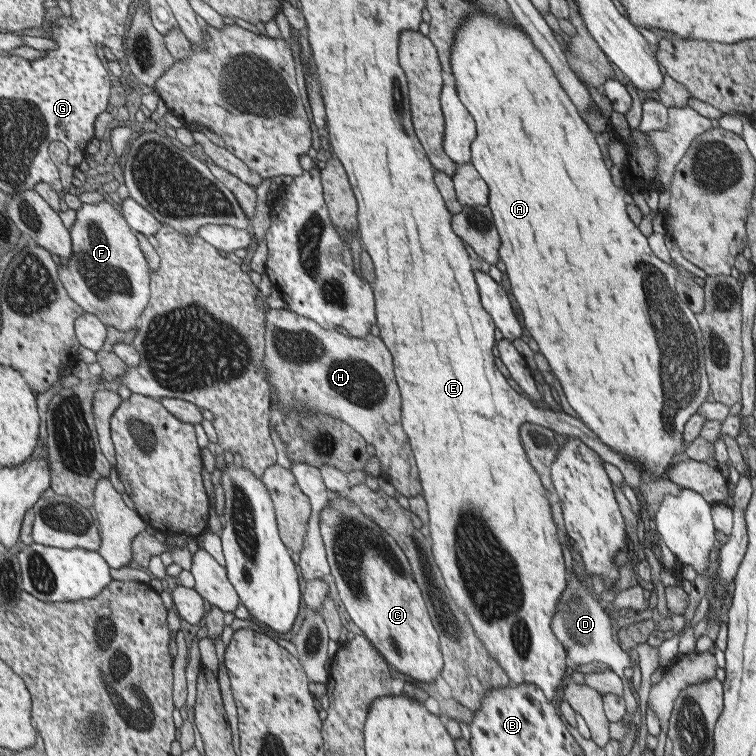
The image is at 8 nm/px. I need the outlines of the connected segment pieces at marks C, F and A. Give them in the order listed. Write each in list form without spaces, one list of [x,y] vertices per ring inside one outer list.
[[[344,493],[330,494],[327,506],[319,514],[318,529],[337,595],[351,622],[363,632],[363,636],[376,646],[377,650],[380,650],[385,662],[394,666],[399,674],[403,674],[401,678],[415,678],[421,682],[434,680],[443,668],[443,660],[437,648],[439,646],[437,632],[429,622],[425,604],[421,600],[421,592],[411,576],[411,568],[393,537],[371,522],[367,516],[363,516],[357,505],[353,504]]]
[[[109,202],[84,204],[77,211],[76,220],[70,228],[74,252],[66,267],[62,266],[61,280],[68,289],[71,298],[78,302],[87,313],[98,316],[108,327],[114,326],[123,332],[135,332],[145,308],[152,295],[152,268],[150,267],[138,233],[131,228],[121,208]]]
[[[473,13],[461,22],[461,30],[457,30],[457,42],[453,42],[453,72],[451,79],[455,87],[458,100],[467,108],[467,113],[473,116],[477,134],[470,144],[470,163],[478,175],[488,186],[488,207],[493,224],[495,225],[501,246],[499,246],[499,260],[505,264],[505,276],[511,286],[511,296],[521,312],[523,326],[527,328],[529,336],[539,344],[539,352],[549,360],[551,372],[557,376],[569,406],[575,410],[579,420],[595,434],[603,444],[609,446],[617,454],[623,454],[627,460],[635,462],[643,473],[651,474],[655,478],[661,477],[665,470],[672,466],[672,458],[680,454],[685,448],[682,431],[685,422],[696,412],[710,389],[703,371],[704,350],[700,338],[693,336],[696,330],[694,313],[687,305],[681,302],[674,291],[676,268],[673,265],[661,262],[649,248],[648,238],[641,234],[635,224],[627,218],[625,206],[633,201],[624,189],[615,188],[609,178],[609,170],[603,164],[599,146],[593,138],[593,132],[588,124],[577,114],[575,106],[569,102],[567,93],[559,84],[551,67],[547,64],[541,50],[527,36],[525,31],[515,26],[507,26],[495,15],[489,13]]]

